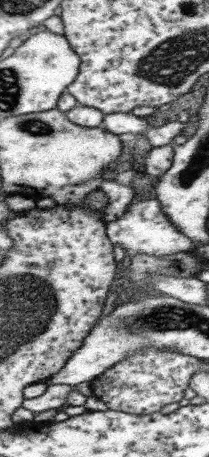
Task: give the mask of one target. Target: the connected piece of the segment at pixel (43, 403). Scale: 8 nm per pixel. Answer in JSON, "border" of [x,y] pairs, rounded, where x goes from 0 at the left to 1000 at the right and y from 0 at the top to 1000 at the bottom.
{"border":[[[392,836],[364,845],[311,845],[306,840],[225,842],[196,864],[115,873],[110,891],[158,902],[163,908],[239,895],[292,895],[311,888],[316,864],[325,864],[335,856],[373,856],[373,860],[392,860],[402,869],[431,869],[431,864],[440,864],[426,836]]]}

